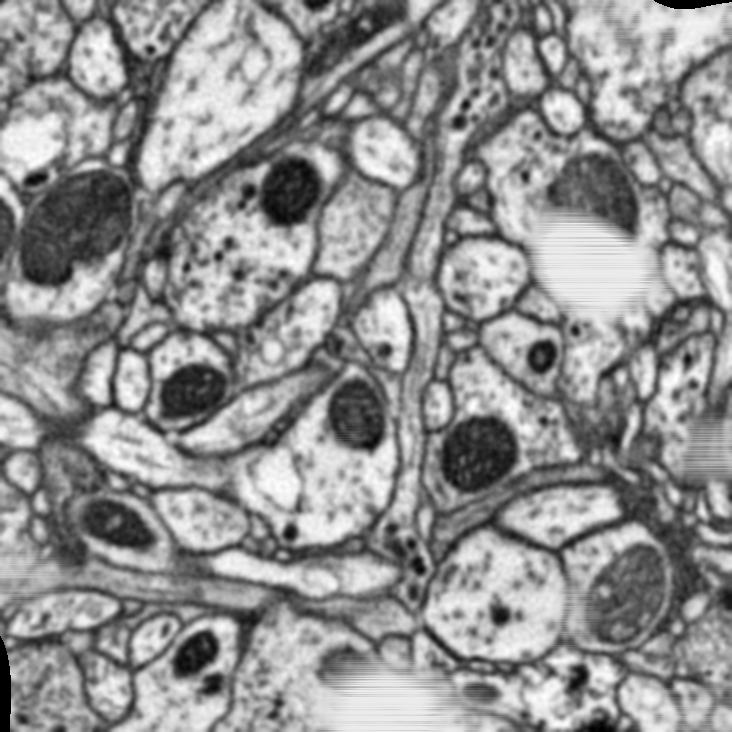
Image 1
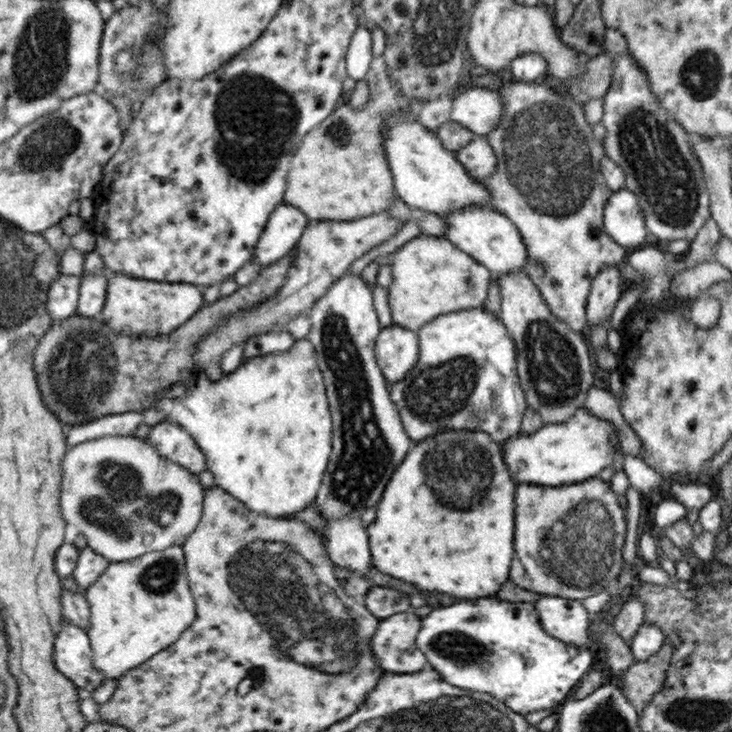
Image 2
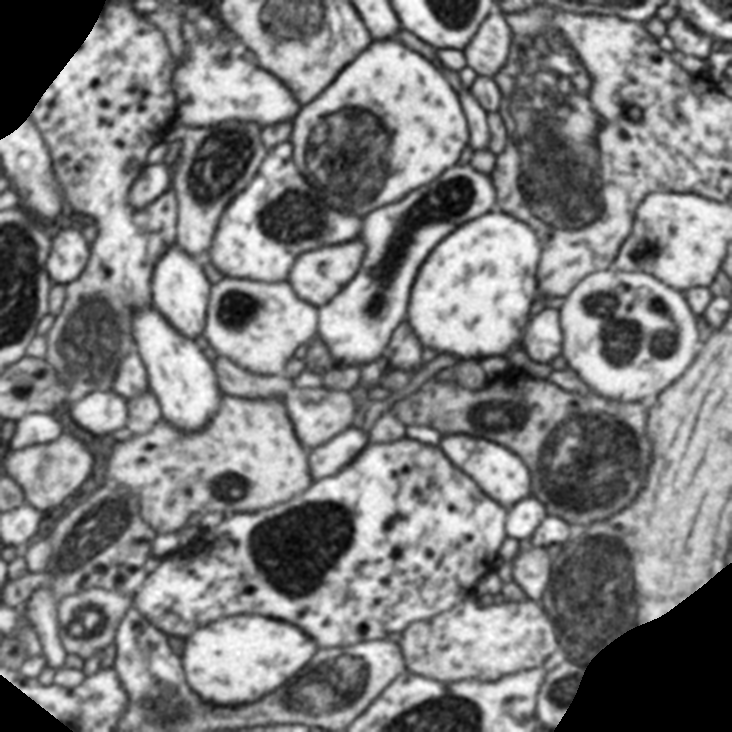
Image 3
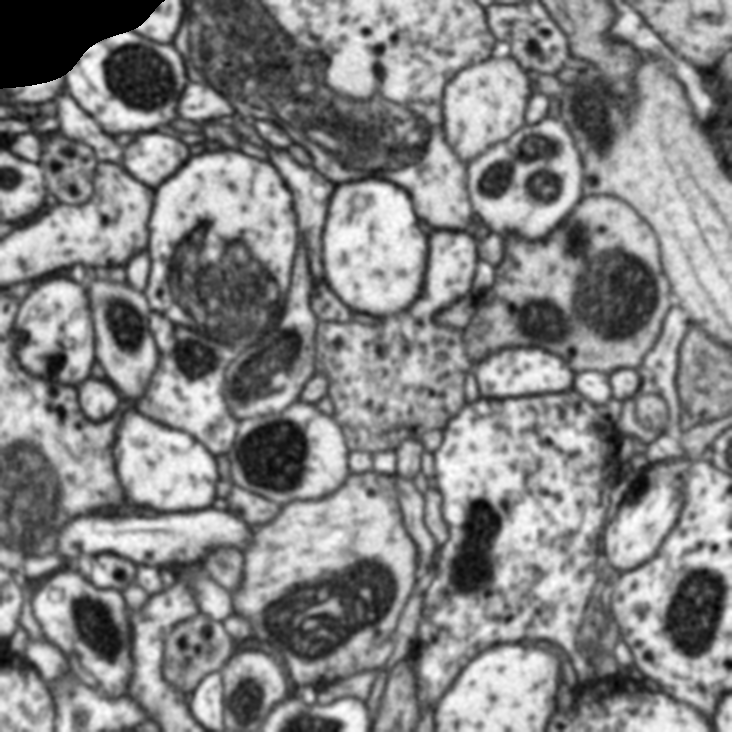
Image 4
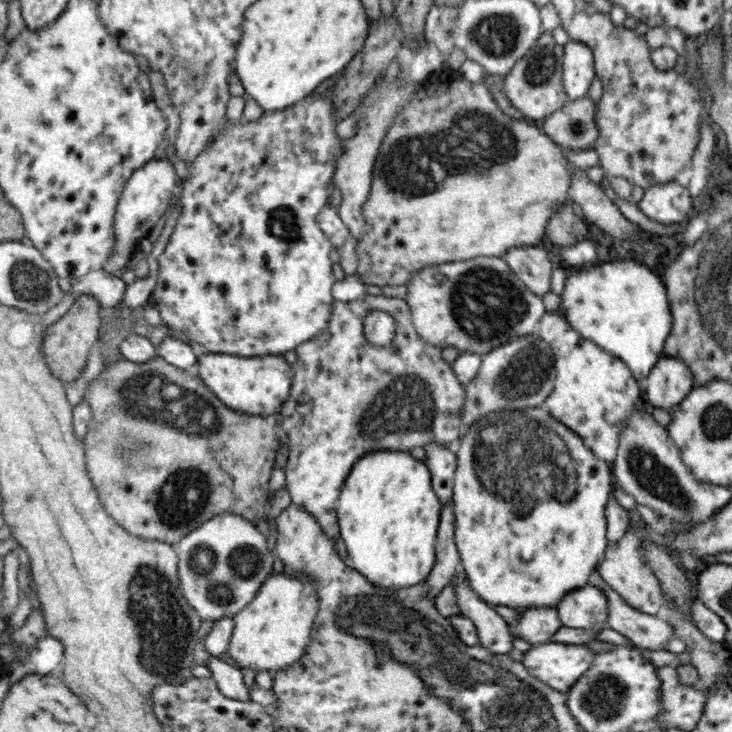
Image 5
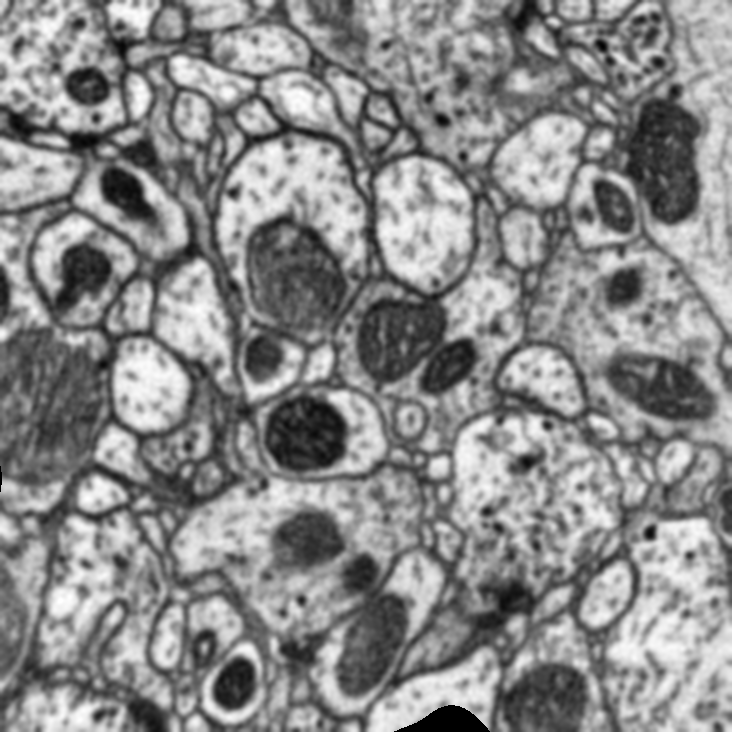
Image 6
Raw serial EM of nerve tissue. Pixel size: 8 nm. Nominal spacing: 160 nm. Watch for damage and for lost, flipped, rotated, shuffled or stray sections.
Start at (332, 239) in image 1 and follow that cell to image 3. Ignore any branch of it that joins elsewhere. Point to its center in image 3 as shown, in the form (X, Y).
(165, 468)

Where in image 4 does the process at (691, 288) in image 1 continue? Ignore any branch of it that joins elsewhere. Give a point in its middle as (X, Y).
(110, 571)

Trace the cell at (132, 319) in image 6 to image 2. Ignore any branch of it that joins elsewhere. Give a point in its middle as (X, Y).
(605, 291)

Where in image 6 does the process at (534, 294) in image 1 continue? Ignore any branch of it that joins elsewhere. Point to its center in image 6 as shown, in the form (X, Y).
(128, 198)

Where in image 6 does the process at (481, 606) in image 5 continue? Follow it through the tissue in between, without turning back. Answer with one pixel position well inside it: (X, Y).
(350, 92)

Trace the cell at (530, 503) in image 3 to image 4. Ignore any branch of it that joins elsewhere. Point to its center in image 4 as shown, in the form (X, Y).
(594, 387)

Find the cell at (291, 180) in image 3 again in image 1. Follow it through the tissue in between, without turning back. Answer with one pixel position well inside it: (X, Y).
(502, 432)

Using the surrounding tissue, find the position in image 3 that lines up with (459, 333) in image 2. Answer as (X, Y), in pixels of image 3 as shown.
(265, 261)

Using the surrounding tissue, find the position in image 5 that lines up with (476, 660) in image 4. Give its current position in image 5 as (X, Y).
(306, 90)

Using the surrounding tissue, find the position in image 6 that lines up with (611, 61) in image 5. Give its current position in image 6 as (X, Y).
(138, 648)

